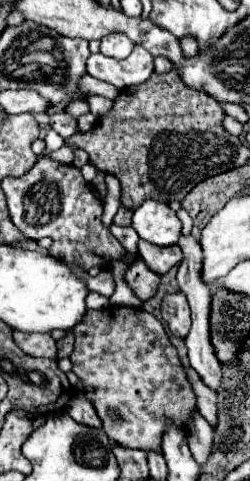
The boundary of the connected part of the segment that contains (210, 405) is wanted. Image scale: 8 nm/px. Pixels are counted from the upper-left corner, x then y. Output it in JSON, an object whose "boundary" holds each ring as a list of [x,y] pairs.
{"boundary":[[[186,370],[188,372],[188,376],[192,378],[192,386],[194,386],[194,390],[196,390],[196,398],[198,398],[198,412],[208,420],[208,424],[210,426],[214,426],[214,422],[218,422],[218,418],[216,418],[216,414],[218,414],[218,406],[216,406],[216,394],[210,390],[210,388],[206,388],[204,384],[202,384],[202,380],[198,380],[200,376],[198,374],[194,374],[194,370]]]}

